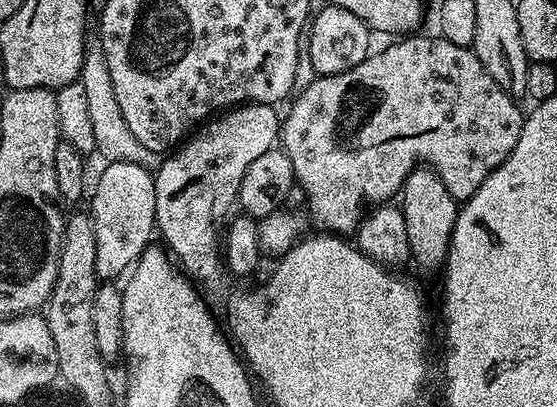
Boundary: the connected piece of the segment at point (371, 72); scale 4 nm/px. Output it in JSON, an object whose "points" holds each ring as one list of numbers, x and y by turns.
{"points":[[410,34,405,38,395,39,398,40,395,44,390,44,379,52,377,49,367,56,364,62,360,62,360,66,352,66,352,70,344,70,344,74,318,76,302,93,299,91,293,97,294,105,291,106,287,116,285,113,280,124,280,147,288,154,288,158,292,158,292,170,297,187,300,192,302,188,303,194,306,195,310,216,322,227,319,229,330,234,357,233,358,223,366,217,366,213,375,206,391,203,401,193,402,184,405,183,410,171,419,166,432,169,444,182,444,186,448,186,454,200,459,202,470,200,472,194,480,190,488,174,492,174,492,170,503,164,508,154,512,154,512,150,516,150,516,142,520,142,520,130,524,119,524,112,518,109,519,101,509,96,496,82,496,78,492,78,492,74,488,74,488,70,480,66,480,58,476,58,473,47,456,46,456,42,448,42,440,34,422,35]]}

